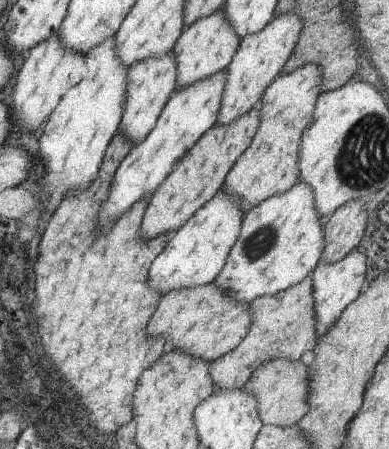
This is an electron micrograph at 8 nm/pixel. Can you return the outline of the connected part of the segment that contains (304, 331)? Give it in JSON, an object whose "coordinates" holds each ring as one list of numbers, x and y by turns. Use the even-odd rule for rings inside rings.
{"coordinates":[[308,275,300,284,278,294,262,296,251,303,255,313,251,331,234,350,211,362,215,392,245,388,259,366,276,358,299,361,304,352,314,351,319,342,319,325,316,320,315,278]]}

